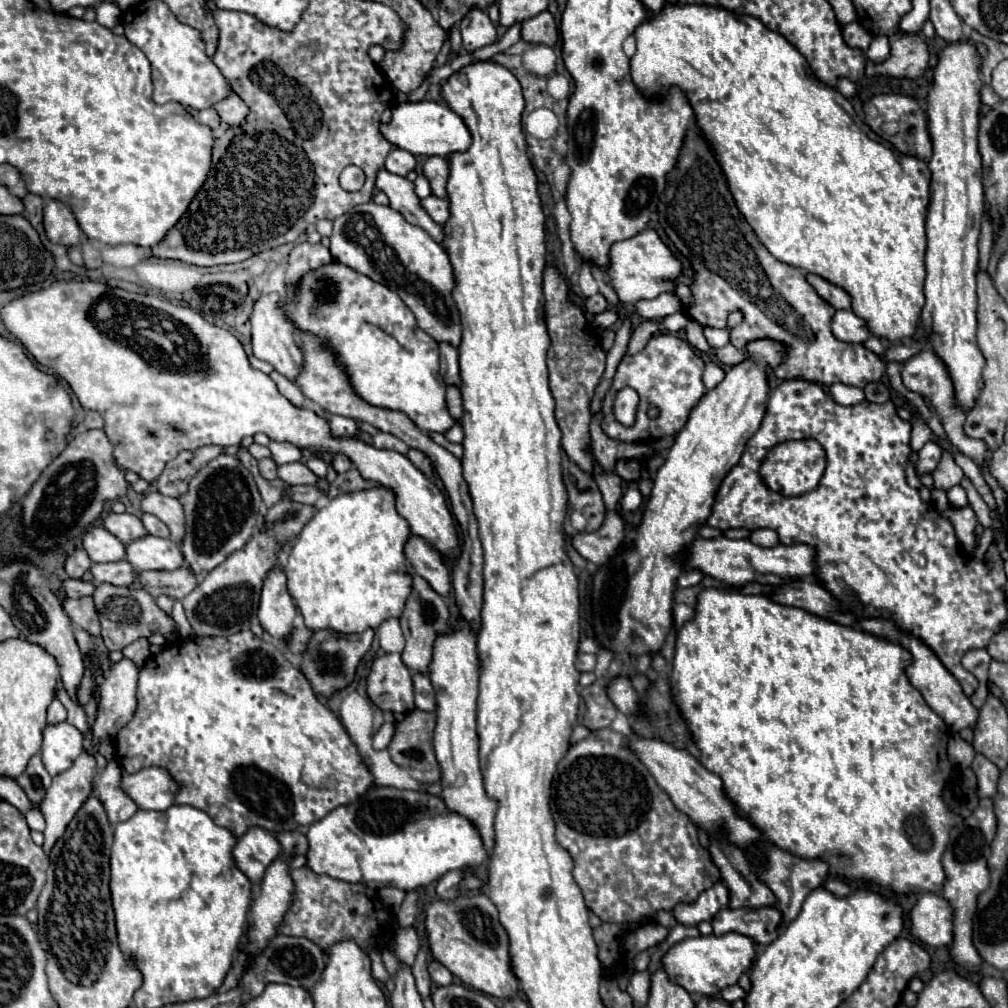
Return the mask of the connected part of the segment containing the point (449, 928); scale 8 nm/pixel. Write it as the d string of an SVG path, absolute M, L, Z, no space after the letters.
M487 895L433 901L427 909L425 935L433 957L465 985L499 999L511 999L517 995L519 983L511 971L507 951L509 939L499 923L497 909Z

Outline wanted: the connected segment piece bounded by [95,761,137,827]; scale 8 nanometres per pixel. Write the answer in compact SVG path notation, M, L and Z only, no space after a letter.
M109 761L109 765L101 771L95 783L95 795L103 803L111 827L115 827L121 821L127 821L137 811L133 801L119 789L121 773L123 771L117 767L117 761Z

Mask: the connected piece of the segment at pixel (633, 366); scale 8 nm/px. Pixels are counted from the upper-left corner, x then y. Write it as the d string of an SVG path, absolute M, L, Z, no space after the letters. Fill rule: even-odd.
M655 335L651 341L645 345L643 351L637 355L627 355L621 359L613 385L607 391L605 403L603 403L603 421L601 427L603 431L617 441L627 441L627 443L645 443L647 439L661 439L661 437L673 437L675 433L681 431L681 427L687 421L687 415L691 407L705 395L705 385L701 381L703 373L703 359L695 355L693 347L675 335ZM625 385L633 387L639 393L639 409L637 409L637 421L633 427L623 427L621 423L615 421L613 417L613 401L619 389ZM645 403L653 403L659 409L659 417L651 419L645 413Z

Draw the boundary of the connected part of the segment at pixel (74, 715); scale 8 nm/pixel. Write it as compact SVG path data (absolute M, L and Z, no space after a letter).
M59 689L57 691L57 699L65 705L65 709L67 709L67 723L71 723L73 727L77 727L83 735L87 733L87 715L85 715L85 711L83 711L83 707L81 705L77 705L77 703L73 703L73 699L67 695L67 691L65 689Z

